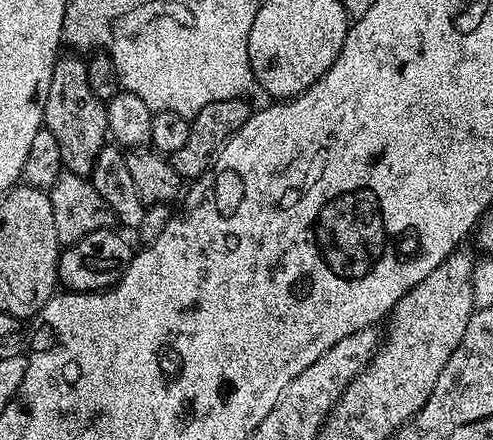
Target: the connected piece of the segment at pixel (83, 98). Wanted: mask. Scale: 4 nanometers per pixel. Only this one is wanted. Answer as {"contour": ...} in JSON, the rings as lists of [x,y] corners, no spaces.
{"contour":[[[74,54],[66,55],[55,61],[53,77],[49,81],[49,93],[43,106],[43,126],[49,129],[49,133],[53,133],[53,137],[57,137],[64,168],[87,177],[97,161],[97,153],[109,139],[107,108],[104,100],[99,99],[93,89],[89,89],[86,62]]]}

